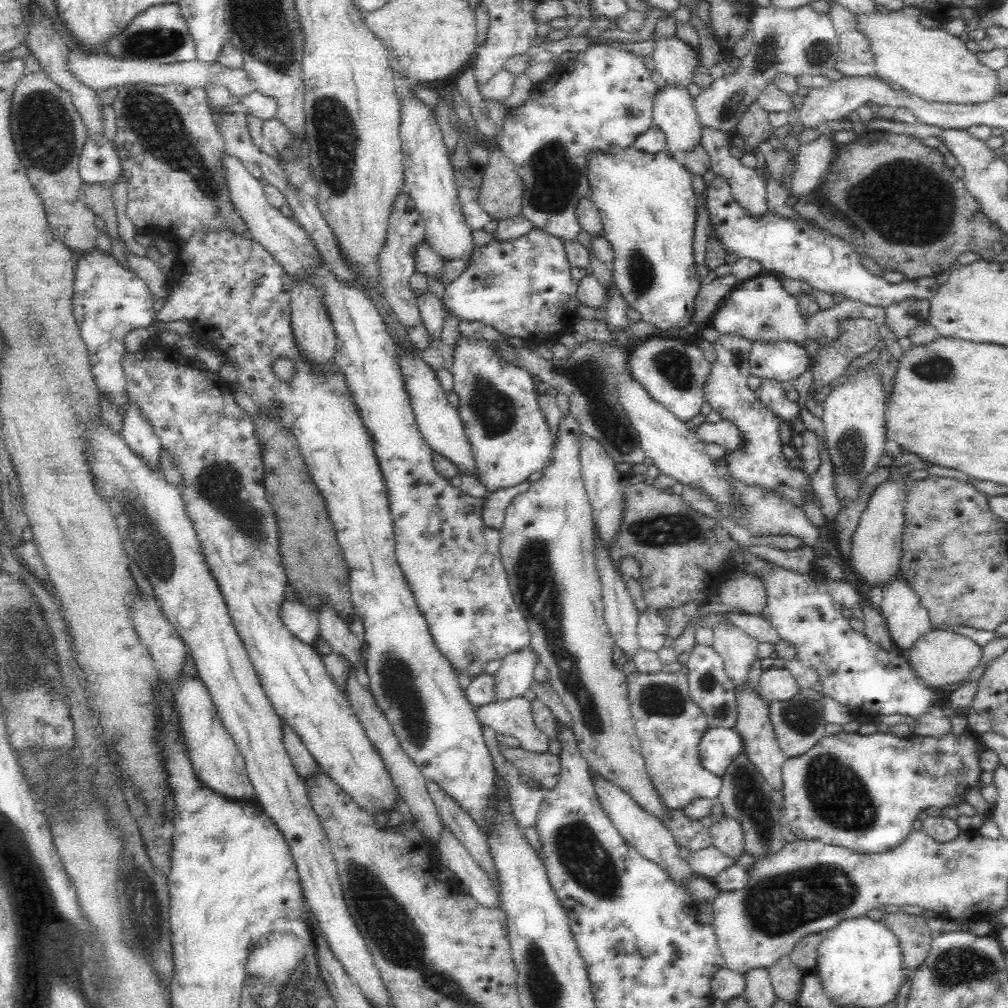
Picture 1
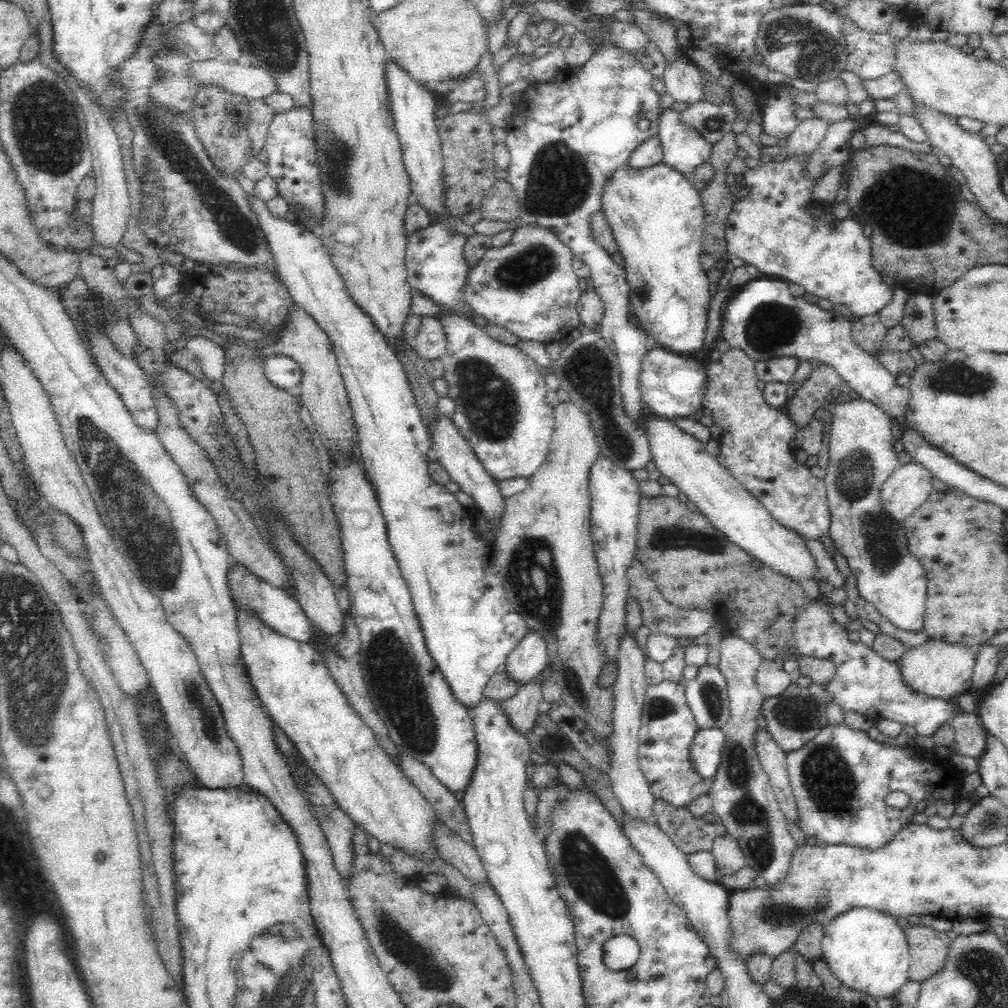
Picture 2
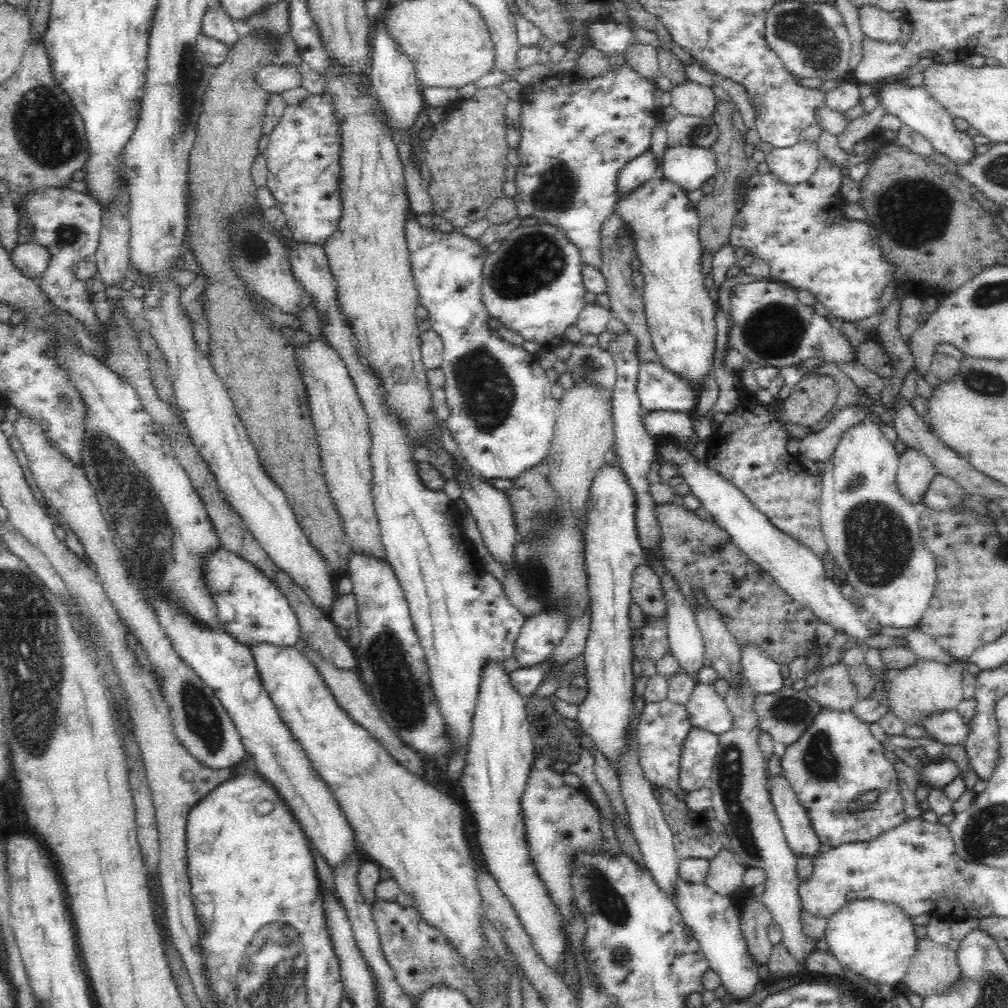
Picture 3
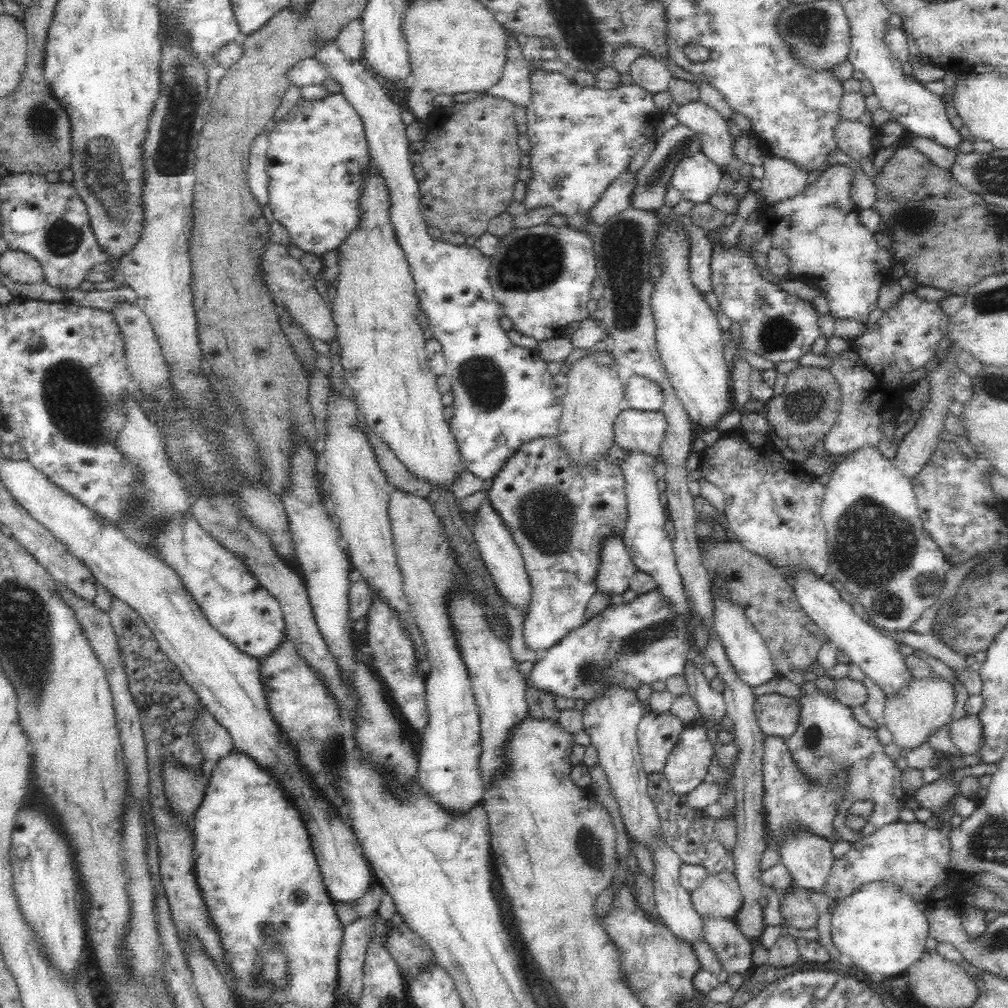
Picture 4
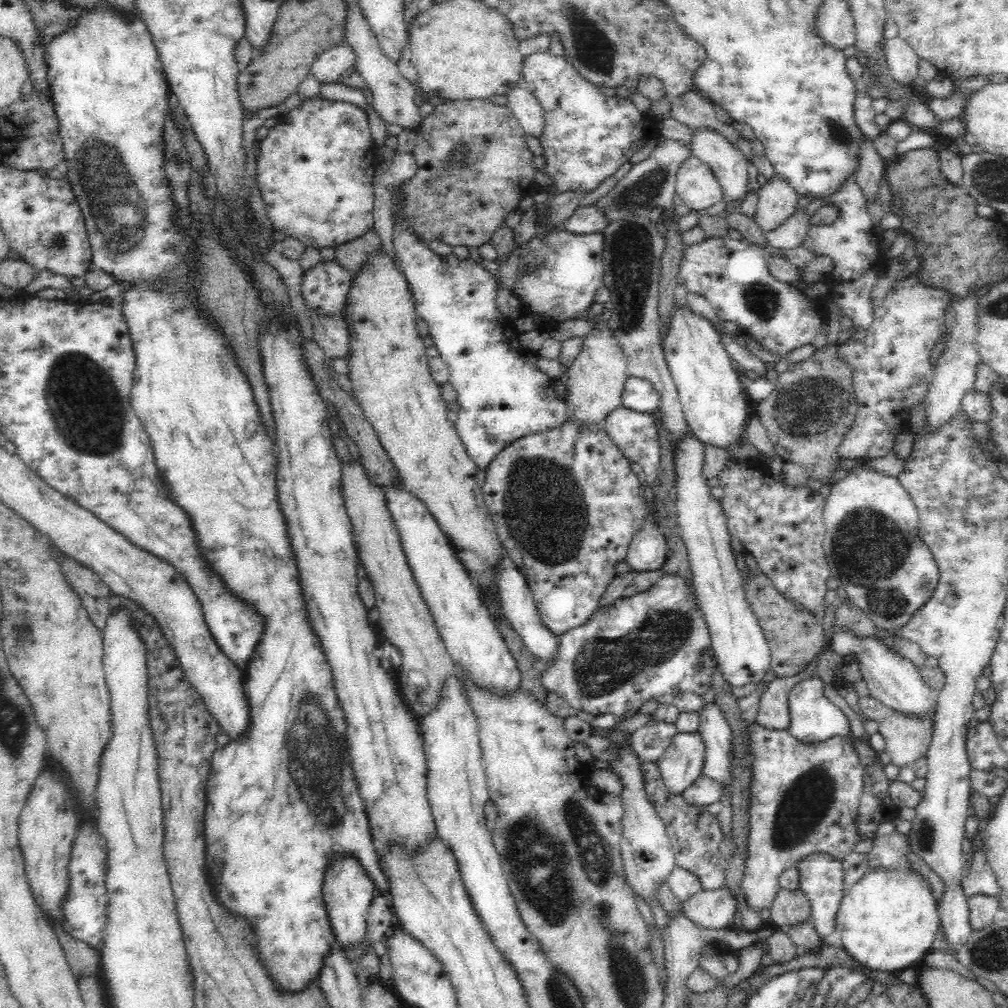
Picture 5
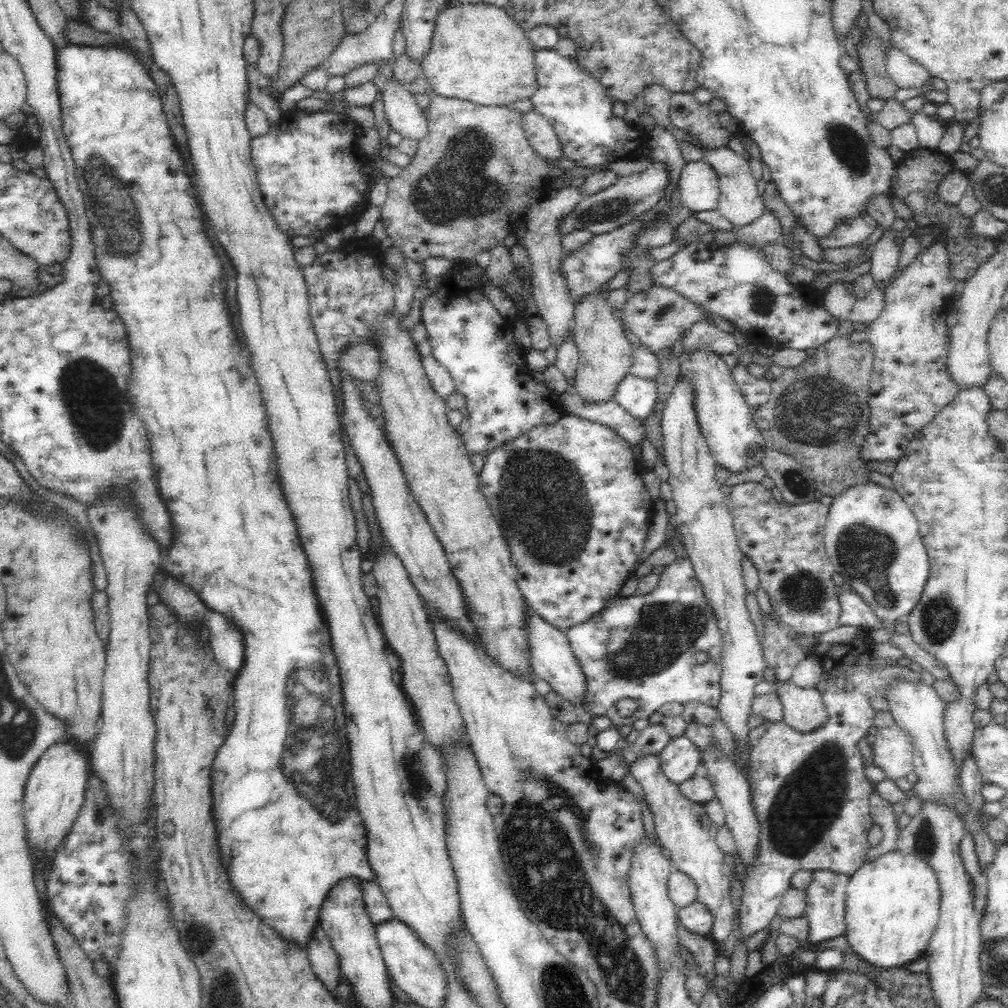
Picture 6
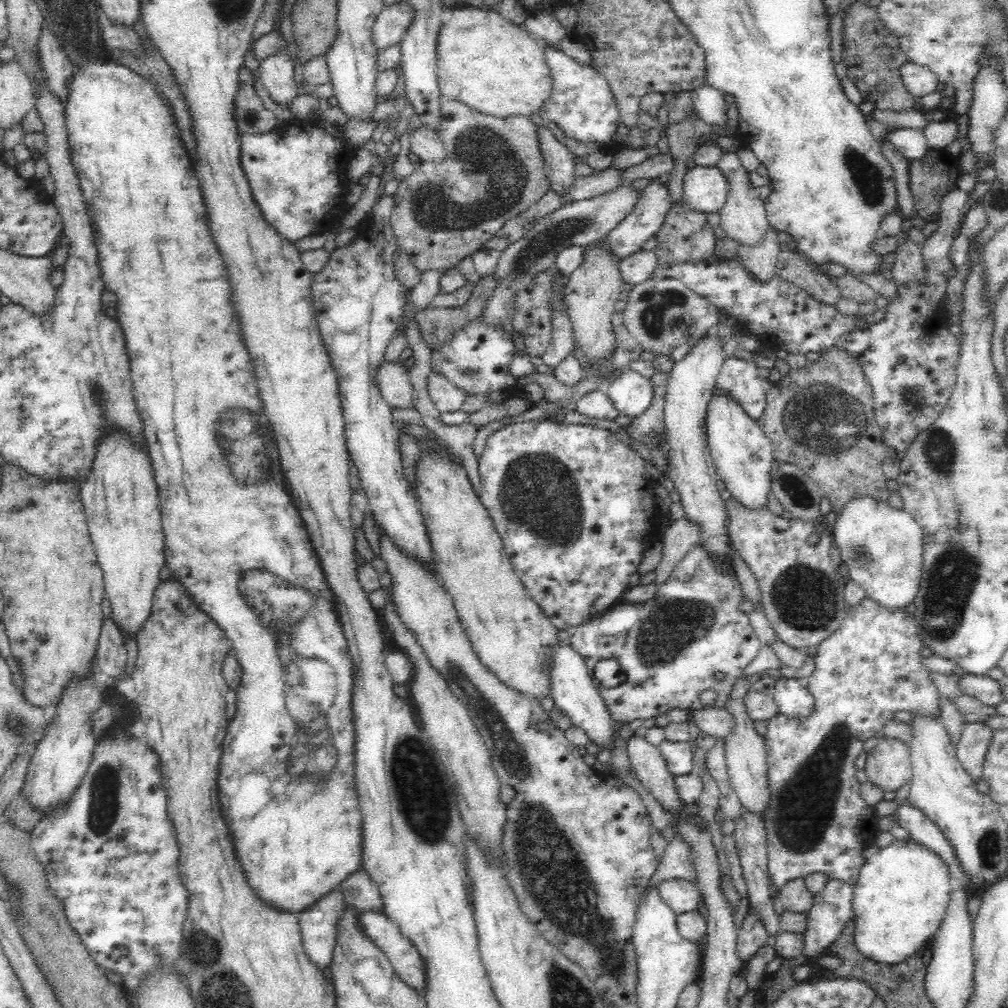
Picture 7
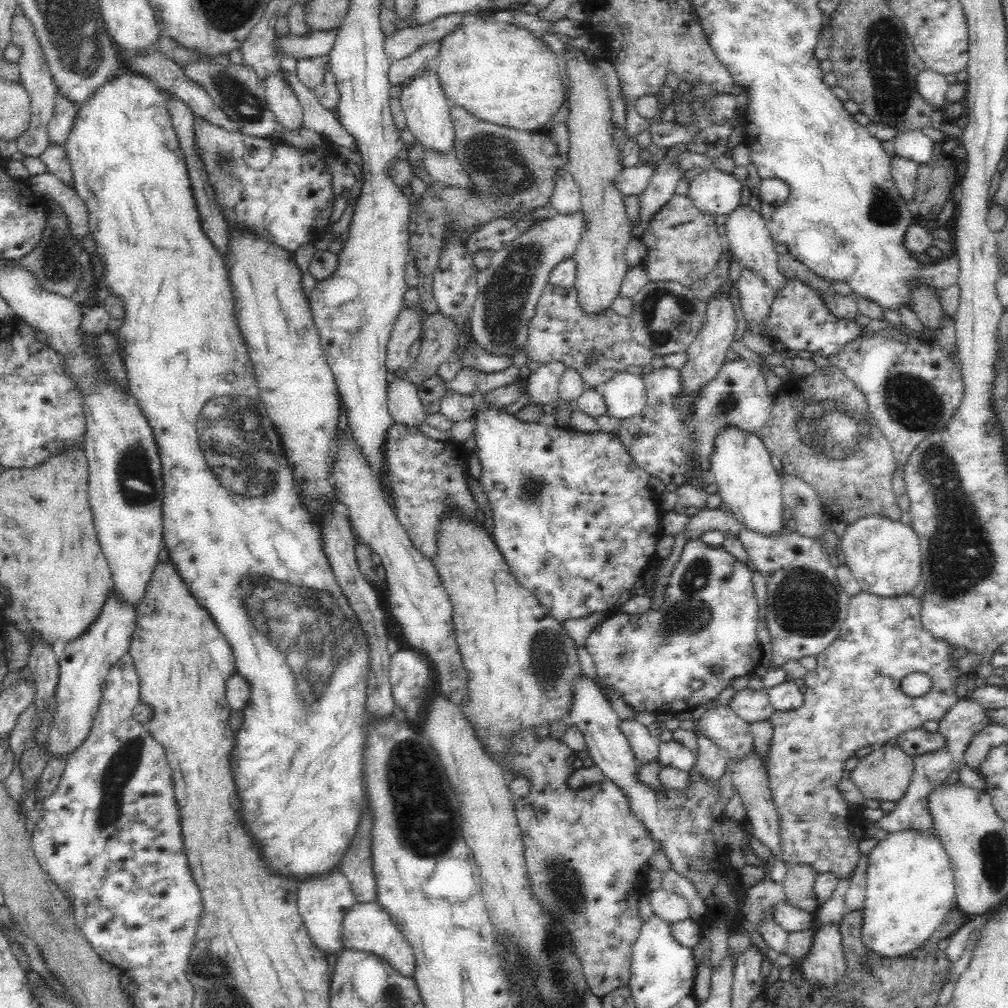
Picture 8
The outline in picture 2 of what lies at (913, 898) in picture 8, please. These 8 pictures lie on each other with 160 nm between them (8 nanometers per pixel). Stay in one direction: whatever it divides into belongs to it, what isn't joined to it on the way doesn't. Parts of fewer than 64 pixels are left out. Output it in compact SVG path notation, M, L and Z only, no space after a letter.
M856 907L842 912L826 924L823 929L824 936L821 942L823 959L831 966L830 970L835 973L838 980L841 980L846 986L865 992L875 998L889 996L893 999L898 988L909 981L909 944L905 929L898 925L895 917L880 910Z

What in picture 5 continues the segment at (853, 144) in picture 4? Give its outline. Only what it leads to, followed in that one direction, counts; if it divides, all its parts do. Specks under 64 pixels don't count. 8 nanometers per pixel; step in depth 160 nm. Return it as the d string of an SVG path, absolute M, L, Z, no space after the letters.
M865 138L859 152L859 167L855 172L855 181L863 192L866 202L878 203L878 190L885 168L888 164L876 151L873 140Z

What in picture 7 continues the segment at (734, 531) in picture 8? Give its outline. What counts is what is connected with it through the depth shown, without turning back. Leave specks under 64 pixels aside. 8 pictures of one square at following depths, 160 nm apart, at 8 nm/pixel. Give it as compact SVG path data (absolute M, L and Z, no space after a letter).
M686 517L674 519L671 525L661 533L659 539L664 545L663 556L660 564L656 567L654 583L658 587L672 574L674 567L684 554L694 546L700 545L699 524L688 520Z

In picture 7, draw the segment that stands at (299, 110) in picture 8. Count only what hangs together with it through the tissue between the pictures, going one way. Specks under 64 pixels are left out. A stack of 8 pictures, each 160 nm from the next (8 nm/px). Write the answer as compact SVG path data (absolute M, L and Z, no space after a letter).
M287 51L260 61L259 70L262 84L276 105L288 106L300 95L294 79L294 64Z

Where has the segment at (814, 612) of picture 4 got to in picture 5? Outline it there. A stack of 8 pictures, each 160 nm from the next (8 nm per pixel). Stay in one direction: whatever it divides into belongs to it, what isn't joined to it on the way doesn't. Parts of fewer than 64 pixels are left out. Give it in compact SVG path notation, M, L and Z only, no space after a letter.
M836 631L831 636L831 645L837 655L860 661L860 670L869 694L893 712L908 717L923 717L936 708L938 695L923 681L919 669L909 659L884 647L880 634L858 636L852 631Z

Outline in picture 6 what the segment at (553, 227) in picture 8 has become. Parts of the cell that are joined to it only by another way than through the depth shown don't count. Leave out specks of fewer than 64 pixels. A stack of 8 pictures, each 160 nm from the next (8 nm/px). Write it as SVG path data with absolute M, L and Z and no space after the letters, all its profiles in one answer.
M660 161L650 163L648 169L643 172L620 177L616 184L611 184L596 194L584 196L576 208L560 220L558 224L560 238L578 230L586 230L593 235L604 234L623 224L628 224L630 220L641 216L646 210L650 210L652 206L660 202L660 199L665 196L666 184L668 184L668 173L664 169L664 163Z

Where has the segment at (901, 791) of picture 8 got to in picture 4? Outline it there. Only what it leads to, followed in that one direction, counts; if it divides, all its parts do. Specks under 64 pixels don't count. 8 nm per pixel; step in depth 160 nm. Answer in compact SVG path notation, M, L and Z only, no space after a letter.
M934 674L928 678L914 679L899 695L888 697L885 702L884 726L890 730L892 734L892 742L902 750L902 754L910 752L910 750L919 748L930 740L930 736L934 732L952 720L951 715L956 706L956 696L954 695L954 686L948 680L942 679Z

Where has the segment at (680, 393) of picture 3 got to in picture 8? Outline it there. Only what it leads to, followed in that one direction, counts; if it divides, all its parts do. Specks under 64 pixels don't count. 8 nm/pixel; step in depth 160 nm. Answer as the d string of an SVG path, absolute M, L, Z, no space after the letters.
M628 371L614 375L600 390L606 413L620 420L637 416L645 406L643 377Z

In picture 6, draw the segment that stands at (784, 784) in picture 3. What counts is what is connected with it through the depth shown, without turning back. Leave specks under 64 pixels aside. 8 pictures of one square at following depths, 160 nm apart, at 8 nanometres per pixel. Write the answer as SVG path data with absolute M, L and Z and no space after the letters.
M817 870L808 886L804 915L808 919L809 934L806 944L824 942L845 934L846 890L849 877L843 874Z

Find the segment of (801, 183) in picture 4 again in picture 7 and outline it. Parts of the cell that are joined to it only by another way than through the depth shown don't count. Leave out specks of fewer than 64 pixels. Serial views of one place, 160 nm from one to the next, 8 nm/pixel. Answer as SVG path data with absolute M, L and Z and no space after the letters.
M769 228L759 245L746 247L741 244L737 248L736 261L761 284L768 284L770 278L776 277L777 256L781 251L779 235Z

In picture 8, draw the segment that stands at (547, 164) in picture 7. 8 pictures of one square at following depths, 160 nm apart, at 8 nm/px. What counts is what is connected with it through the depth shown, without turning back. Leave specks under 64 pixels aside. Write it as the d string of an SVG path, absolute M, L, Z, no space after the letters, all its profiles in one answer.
M564 166L559 170L556 184L548 205L552 213L574 214L581 210L581 196L576 181Z

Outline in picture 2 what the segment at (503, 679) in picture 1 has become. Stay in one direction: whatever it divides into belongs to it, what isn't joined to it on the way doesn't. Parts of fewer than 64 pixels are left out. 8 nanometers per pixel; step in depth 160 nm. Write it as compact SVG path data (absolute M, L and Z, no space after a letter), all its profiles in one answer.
M528 630L506 659L506 672L520 684L536 678L548 663L547 640L539 632Z

